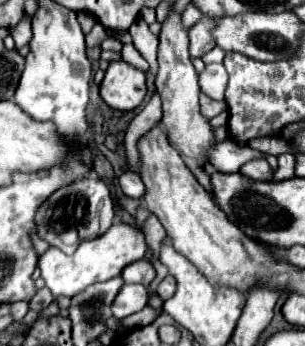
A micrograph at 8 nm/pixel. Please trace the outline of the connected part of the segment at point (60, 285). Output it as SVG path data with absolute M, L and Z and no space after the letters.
M114 223L98 239L84 241L72 255L66 255L60 249L50 247L46 253L40 255L38 267L40 267L40 273L42 273L42 279L44 279L46 287L52 291L54 299L74 297L74 295L78 295L78 291L84 291L90 283L108 281L110 277L120 275L120 271L126 265L130 265L138 259L144 259L146 247L148 245L146 245L144 235L142 235L140 229L134 229L128 223Z

